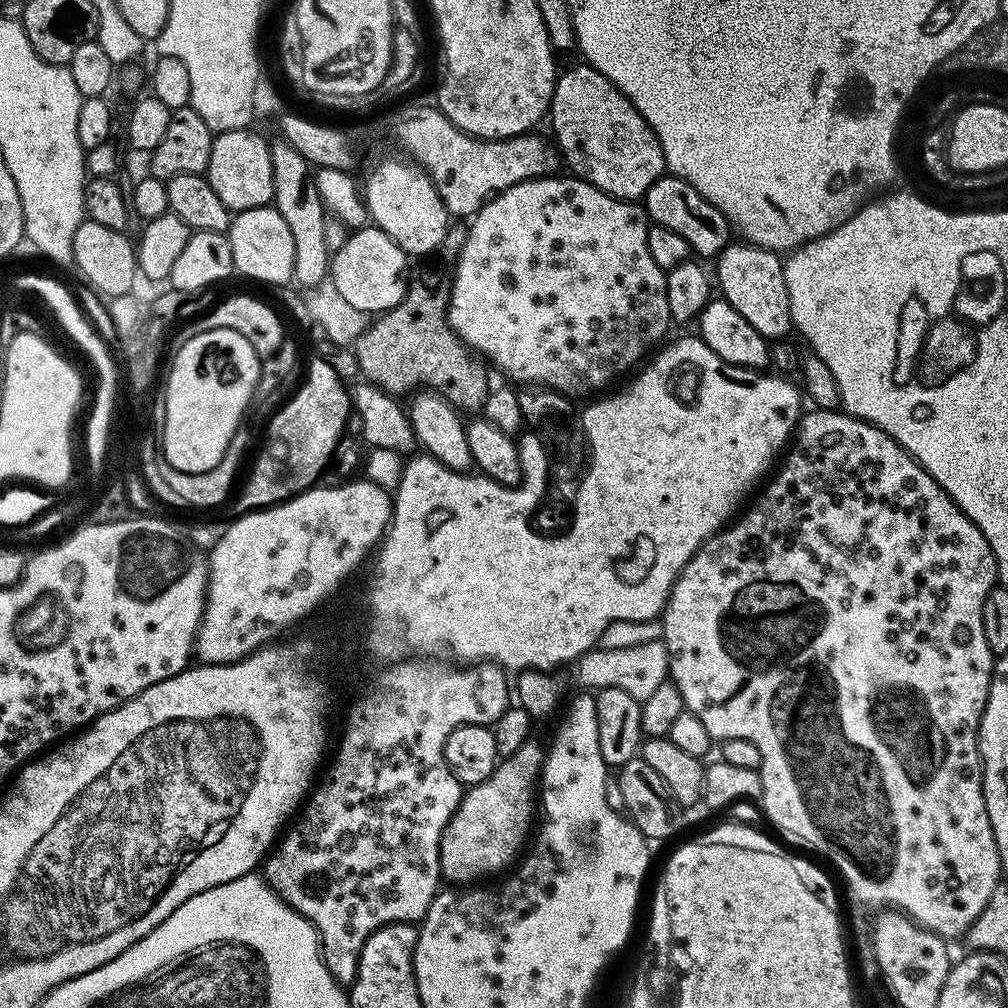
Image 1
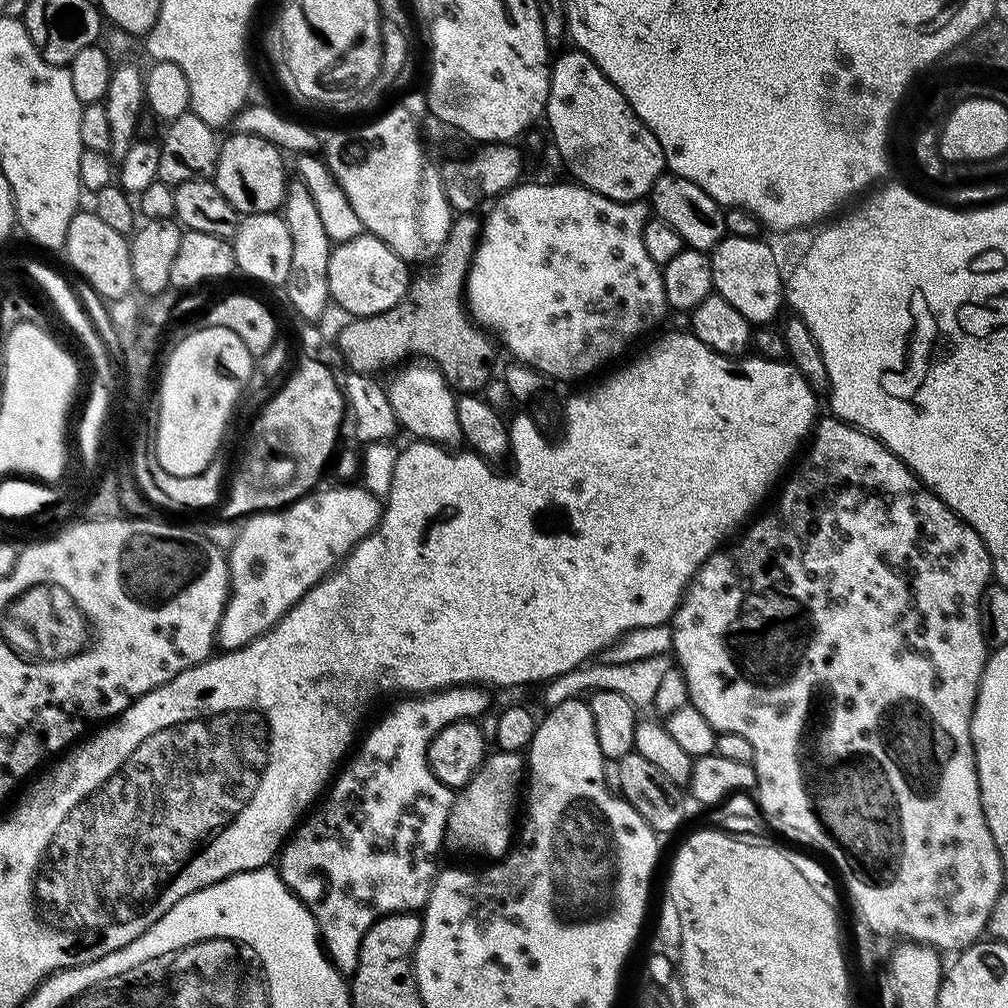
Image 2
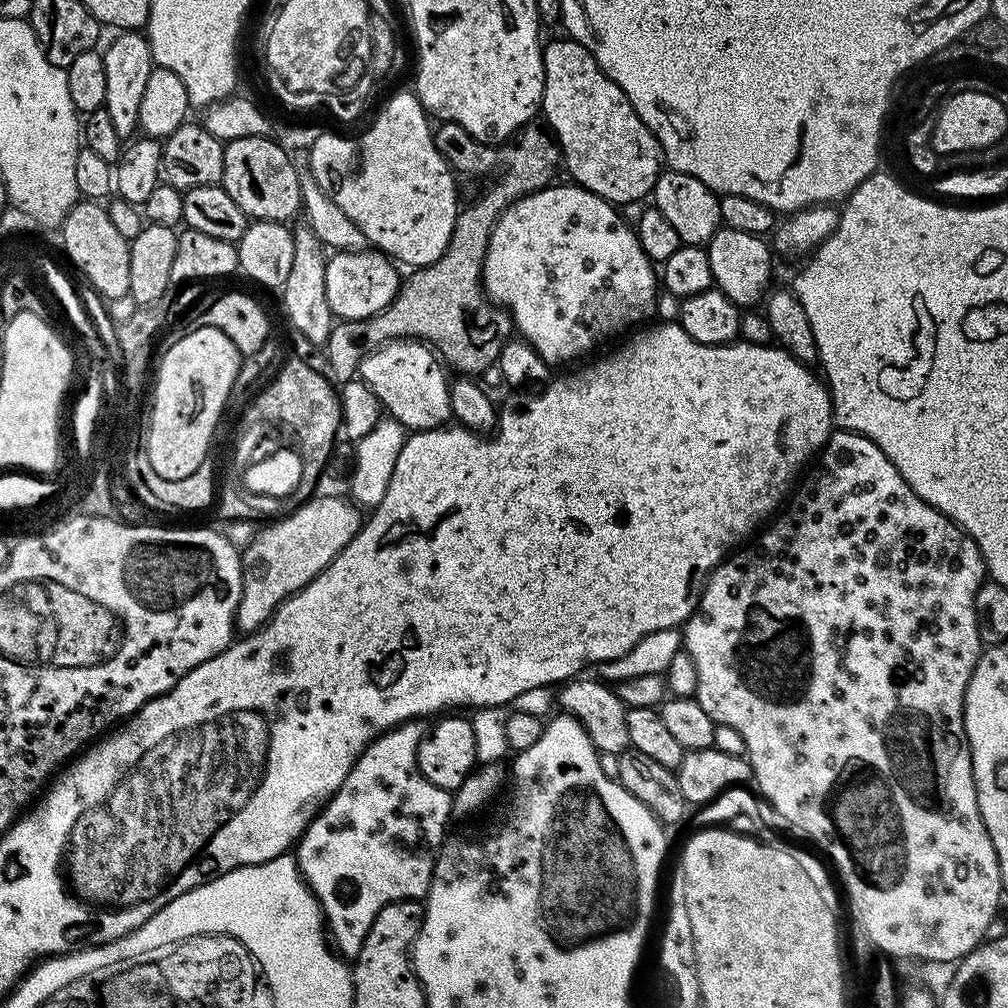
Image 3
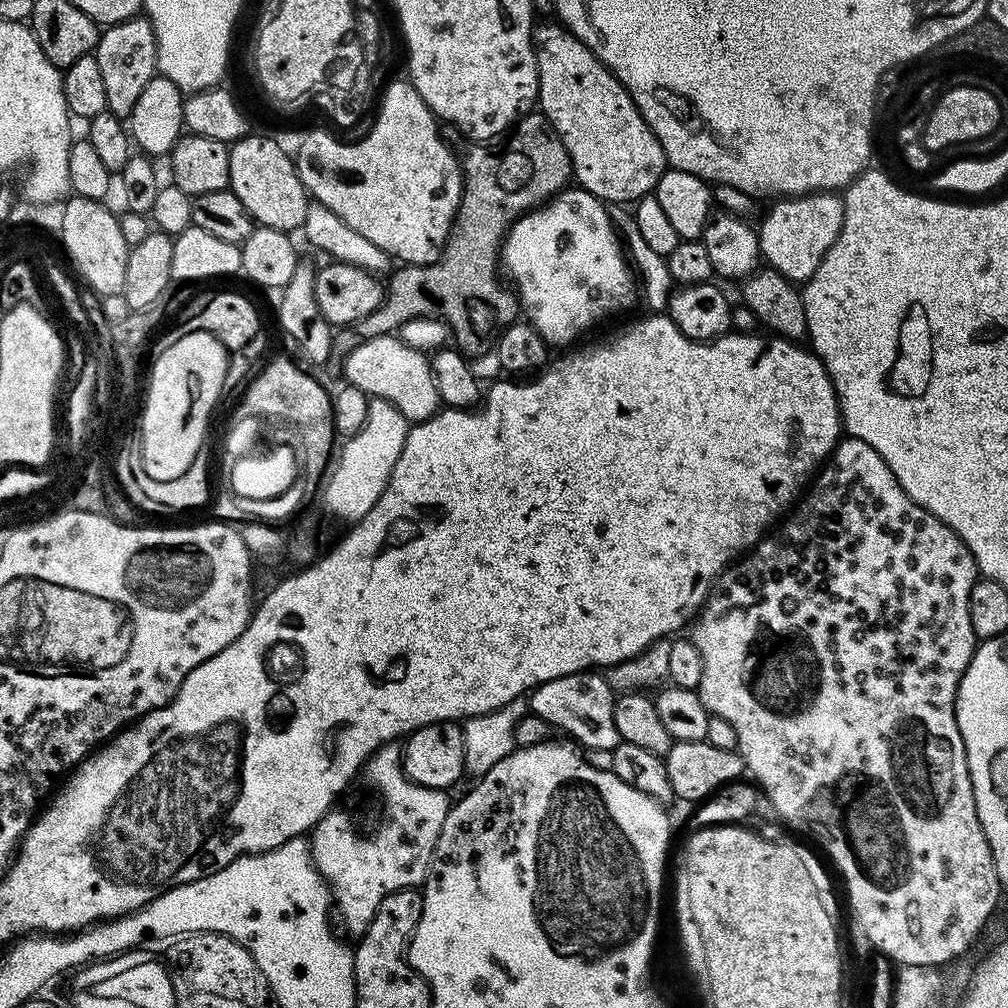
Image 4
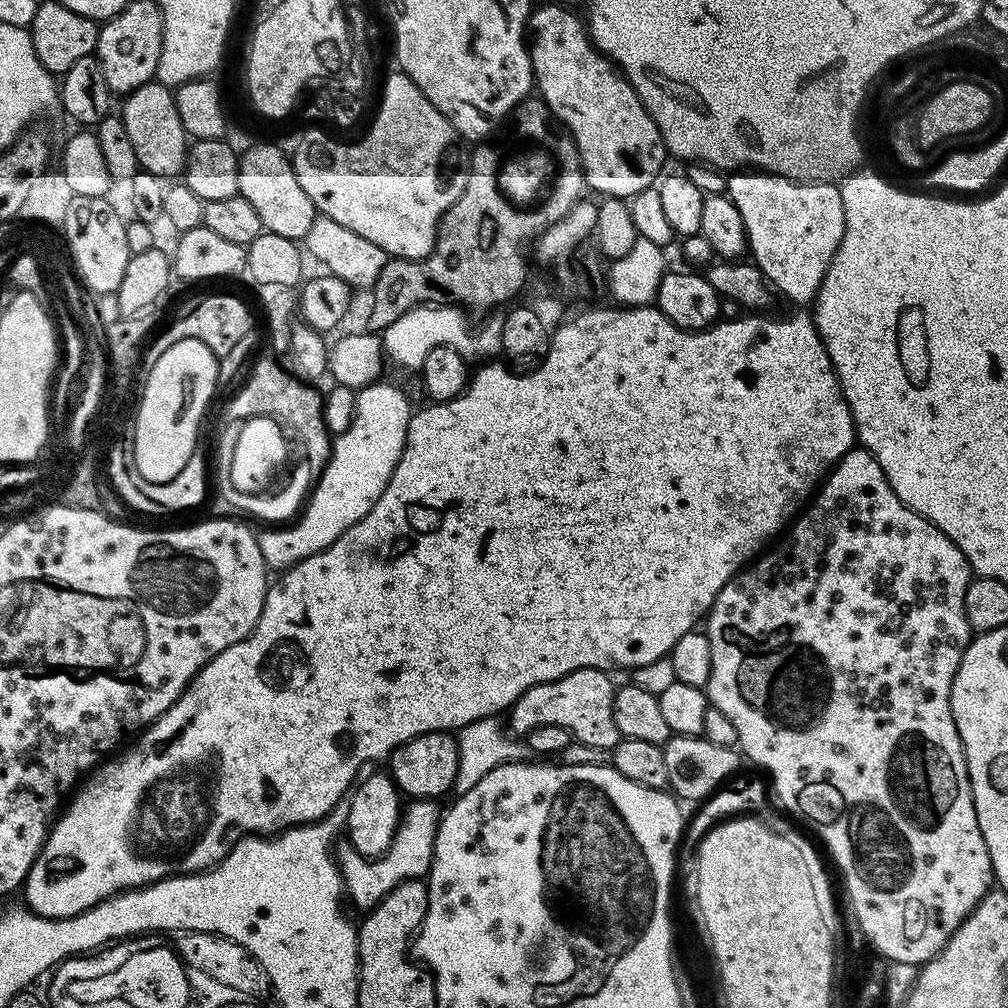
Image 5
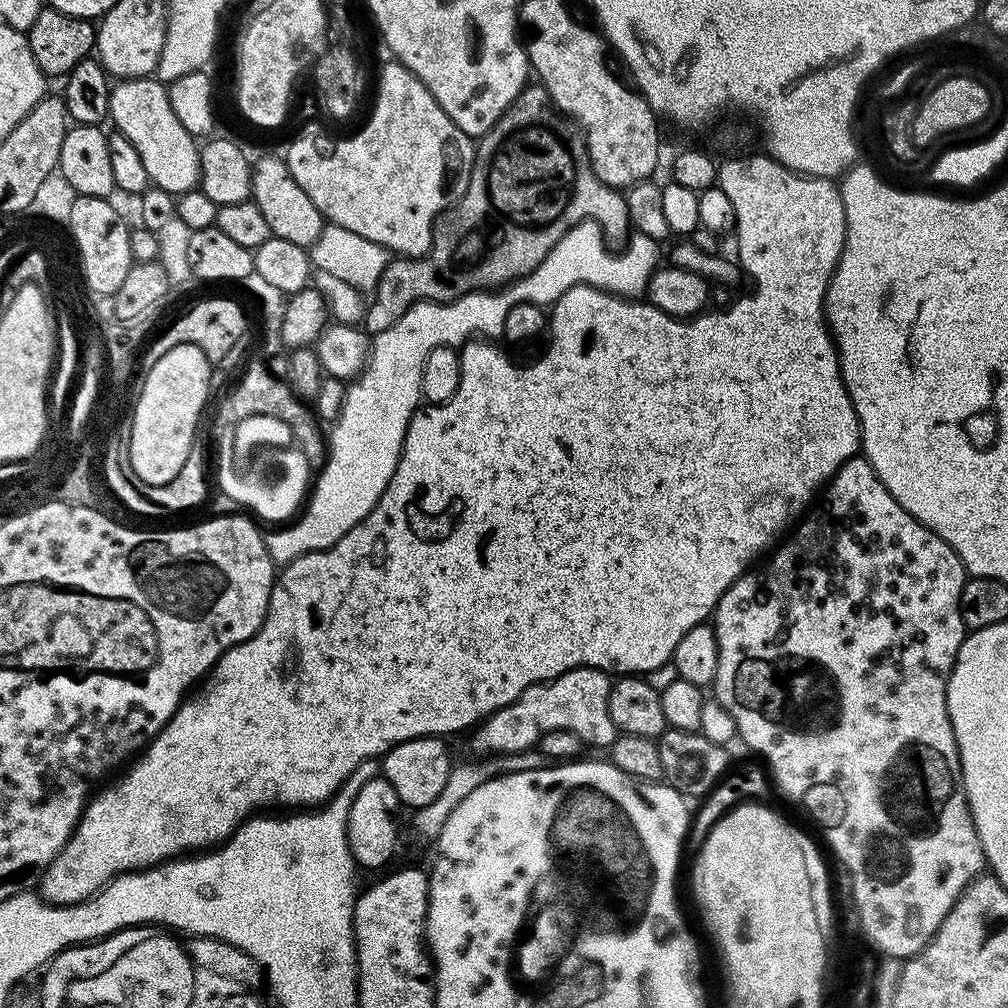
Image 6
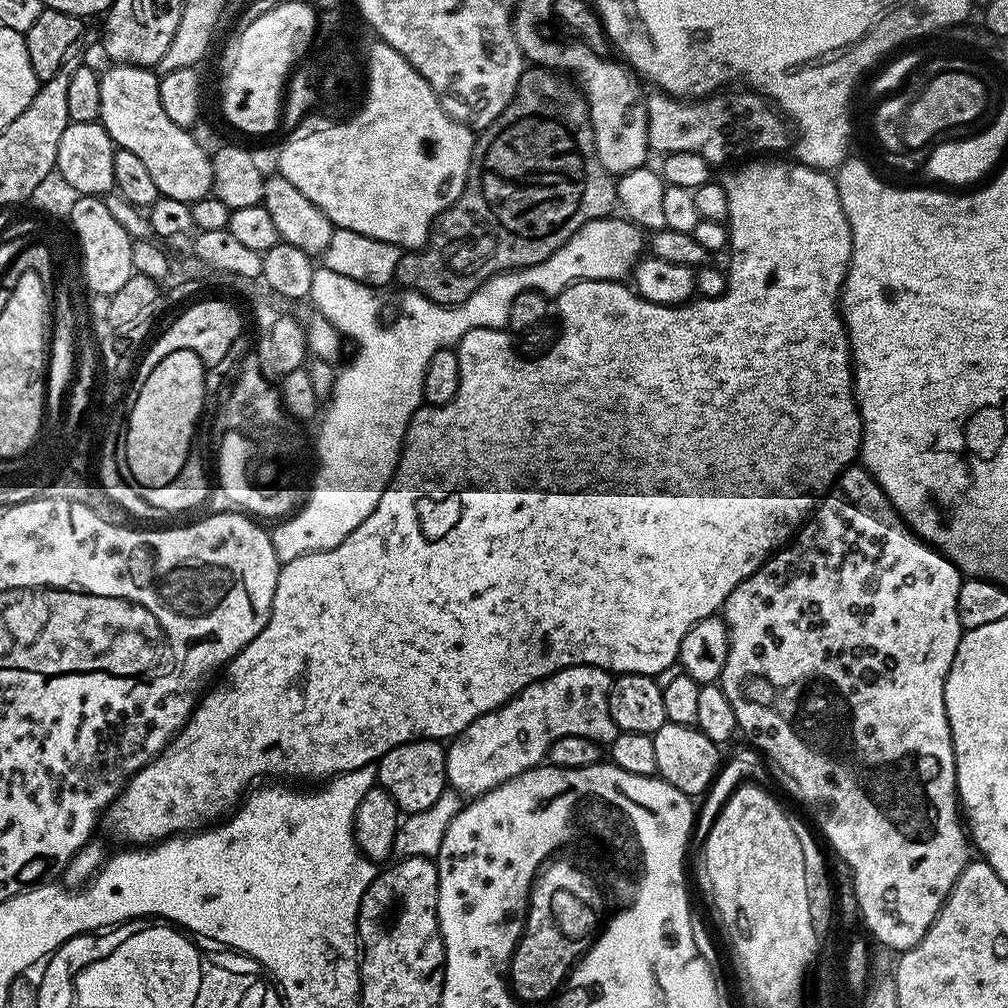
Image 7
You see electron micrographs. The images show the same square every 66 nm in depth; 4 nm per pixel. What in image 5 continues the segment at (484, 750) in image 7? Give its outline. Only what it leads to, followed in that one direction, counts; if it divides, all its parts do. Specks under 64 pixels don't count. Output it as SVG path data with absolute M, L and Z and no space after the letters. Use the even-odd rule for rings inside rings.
M583 668L582 670L574 670L554 682L535 684L533 688L526 689L516 699L516 703L510 709L510 717L512 716L512 724L510 723L511 731L516 734L527 734L530 729L537 728L543 724L562 726L568 732L571 732L577 741L589 744L590 746L613 748L622 737L618 726L614 726L616 688L608 675L607 671L598 668Z

